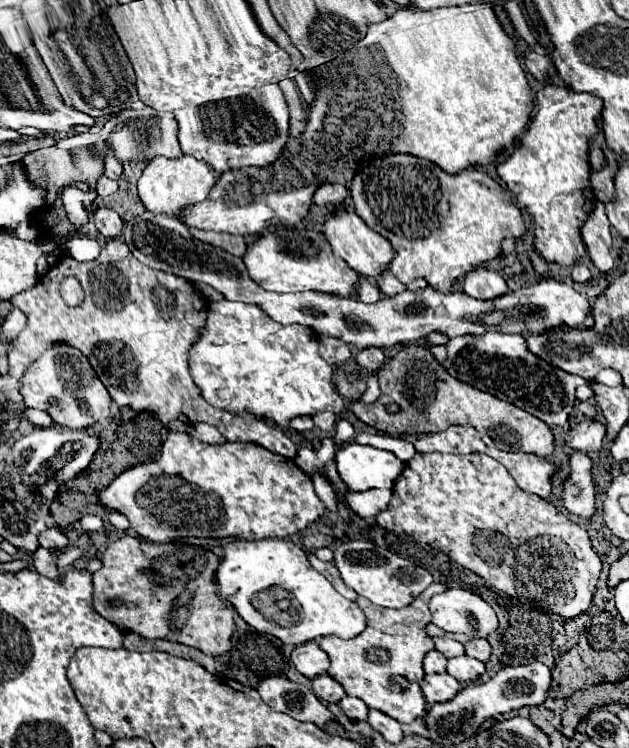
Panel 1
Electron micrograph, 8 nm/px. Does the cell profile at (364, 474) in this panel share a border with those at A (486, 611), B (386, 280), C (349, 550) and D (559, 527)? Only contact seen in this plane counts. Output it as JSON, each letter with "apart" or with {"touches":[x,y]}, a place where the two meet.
{"A":"apart","B":"apart","C":"apart","D":{"touches":[398,476]}}

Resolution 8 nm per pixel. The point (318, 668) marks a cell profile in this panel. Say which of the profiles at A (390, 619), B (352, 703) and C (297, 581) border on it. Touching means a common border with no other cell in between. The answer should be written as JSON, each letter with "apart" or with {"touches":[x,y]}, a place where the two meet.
{"A":{"touches":[325,652]},"B":"apart","C":{"touches":[305,642]}}

